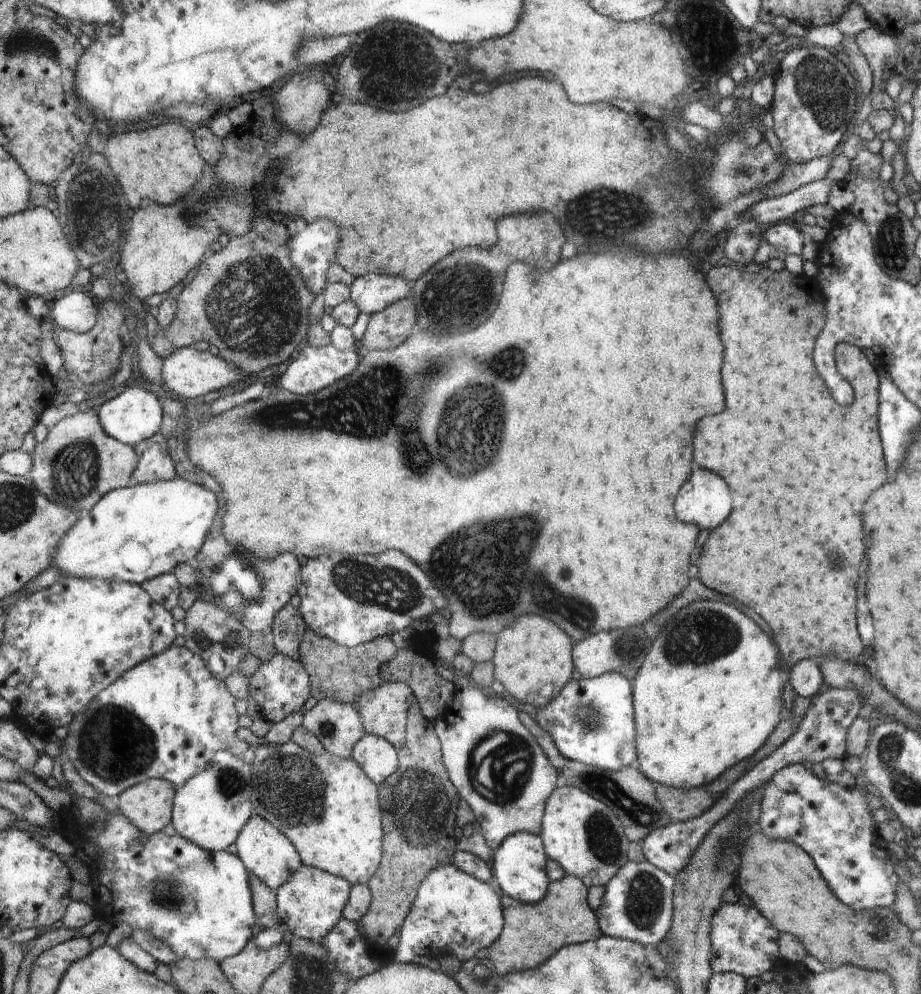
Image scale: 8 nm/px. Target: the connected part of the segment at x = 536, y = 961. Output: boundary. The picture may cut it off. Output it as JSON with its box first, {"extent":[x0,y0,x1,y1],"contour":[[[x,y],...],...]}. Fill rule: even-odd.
{"extent":[489,874,603,975],"contour":[[[565,874],[560,880],[551,881],[550,890],[540,903],[523,903],[508,895],[503,896],[502,902],[506,926],[489,947],[489,958],[498,975],[539,967],[559,948],[596,940],[603,935],[595,911],[586,904],[586,885],[578,876]]]}

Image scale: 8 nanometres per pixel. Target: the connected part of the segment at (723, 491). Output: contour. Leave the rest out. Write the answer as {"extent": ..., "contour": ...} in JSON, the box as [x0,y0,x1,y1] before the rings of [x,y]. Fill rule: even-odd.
{"extent":[676,464,732,528],"contour":[[[696,464],[696,468],[692,468],[692,480],[688,480],[688,484],[684,484],[684,492],[676,496],[676,512],[680,512],[680,520],[700,524],[698,528],[716,528],[726,520],[730,508],[732,508],[732,494],[728,490],[728,484],[718,474],[702,470]]]}

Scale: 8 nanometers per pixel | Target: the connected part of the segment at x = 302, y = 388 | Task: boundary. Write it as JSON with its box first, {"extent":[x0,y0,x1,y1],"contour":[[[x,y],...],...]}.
{"extent":[276,344,358,394],"contour":[[[309,344],[304,346],[300,354],[288,363],[284,374],[277,376],[276,380],[283,390],[296,392],[296,394],[308,394],[308,392],[316,392],[338,382],[340,378],[348,376],[358,367],[358,356],[354,354],[354,350],[338,350],[331,344],[324,347],[314,347]]]}

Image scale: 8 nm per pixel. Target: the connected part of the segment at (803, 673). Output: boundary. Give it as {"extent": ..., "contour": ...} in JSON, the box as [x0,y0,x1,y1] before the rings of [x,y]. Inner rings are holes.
{"extent":[789,659,824,698],"contour":[[[817,659],[800,660],[790,670],[789,682],[795,694],[804,698],[815,697],[824,683],[823,671]]]}

